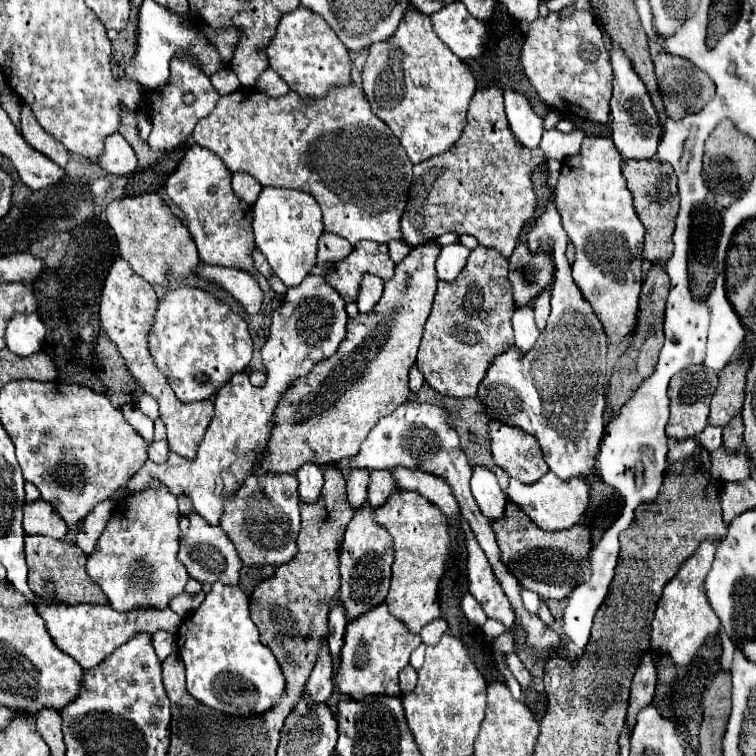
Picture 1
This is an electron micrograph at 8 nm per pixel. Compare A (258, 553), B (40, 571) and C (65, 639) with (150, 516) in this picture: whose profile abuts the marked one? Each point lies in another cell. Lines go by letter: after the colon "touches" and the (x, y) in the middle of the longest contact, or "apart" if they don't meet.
A: apart
B: touches (95, 582)
C: touches (137, 608)

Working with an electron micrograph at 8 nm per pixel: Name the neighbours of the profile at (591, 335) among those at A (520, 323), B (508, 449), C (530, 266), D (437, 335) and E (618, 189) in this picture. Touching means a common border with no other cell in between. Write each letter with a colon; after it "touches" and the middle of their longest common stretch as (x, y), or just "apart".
A: touches (530, 349)
B: touches (530, 434)
C: touches (553, 276)
D: touches (488, 369)
E: touches (591, 304)

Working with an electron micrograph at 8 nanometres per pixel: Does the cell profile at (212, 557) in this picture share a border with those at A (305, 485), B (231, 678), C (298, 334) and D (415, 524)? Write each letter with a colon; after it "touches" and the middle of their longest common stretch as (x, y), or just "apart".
A: apart
B: touches (224, 583)
C: touches (205, 519)
D: apart

